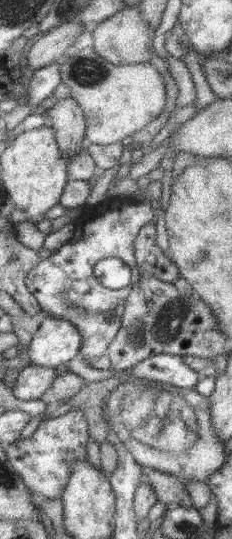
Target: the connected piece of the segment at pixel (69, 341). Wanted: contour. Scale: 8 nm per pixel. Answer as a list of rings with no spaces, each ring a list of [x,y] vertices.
[[[45,317],[33,333],[28,353],[34,366],[60,368],[81,354],[82,345],[82,334],[71,321]]]

